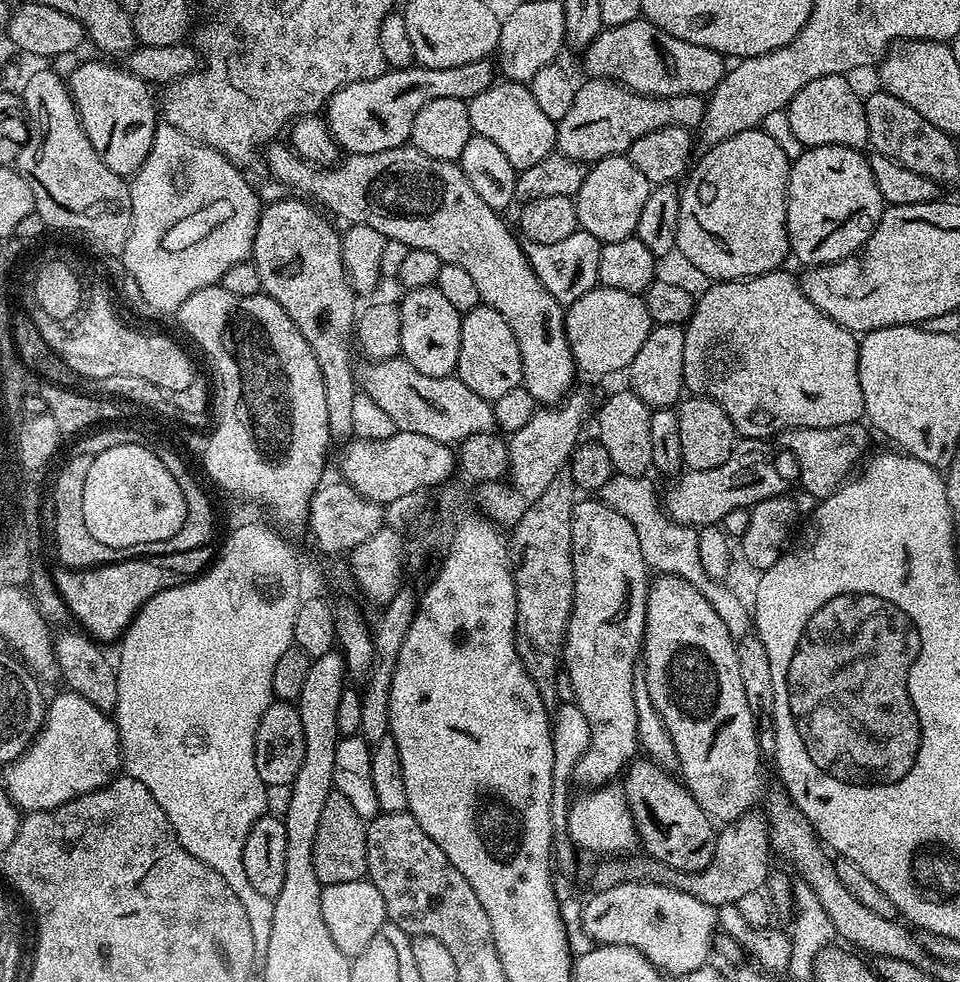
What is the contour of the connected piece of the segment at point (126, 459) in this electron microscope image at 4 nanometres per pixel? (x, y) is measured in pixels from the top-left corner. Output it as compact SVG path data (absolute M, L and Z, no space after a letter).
M144 442L120 444L92 457L90 470L86 473L82 514L86 518L86 530L90 530L91 536L98 538L102 546L129 548L142 546L146 542L162 542L166 538L174 538L174 534L182 530L182 522L187 514L186 501L173 475L164 467L158 451L150 450L147 446Z

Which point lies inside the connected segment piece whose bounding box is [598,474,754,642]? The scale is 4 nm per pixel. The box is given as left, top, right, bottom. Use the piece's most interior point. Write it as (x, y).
(669, 548)

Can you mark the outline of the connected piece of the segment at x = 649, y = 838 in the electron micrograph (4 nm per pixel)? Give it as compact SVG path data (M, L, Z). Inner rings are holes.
M647 758L633 759L622 776L622 787L639 843L643 851L658 862L679 872L703 872L714 858L717 825L698 806L687 788L671 780L665 769Z

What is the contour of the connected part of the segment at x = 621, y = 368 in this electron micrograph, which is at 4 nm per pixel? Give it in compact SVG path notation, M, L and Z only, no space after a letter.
M603 286L590 289L582 298L567 305L564 325L577 369L592 376L623 373L634 362L634 354L642 350L642 342L646 342L654 327L640 296Z

